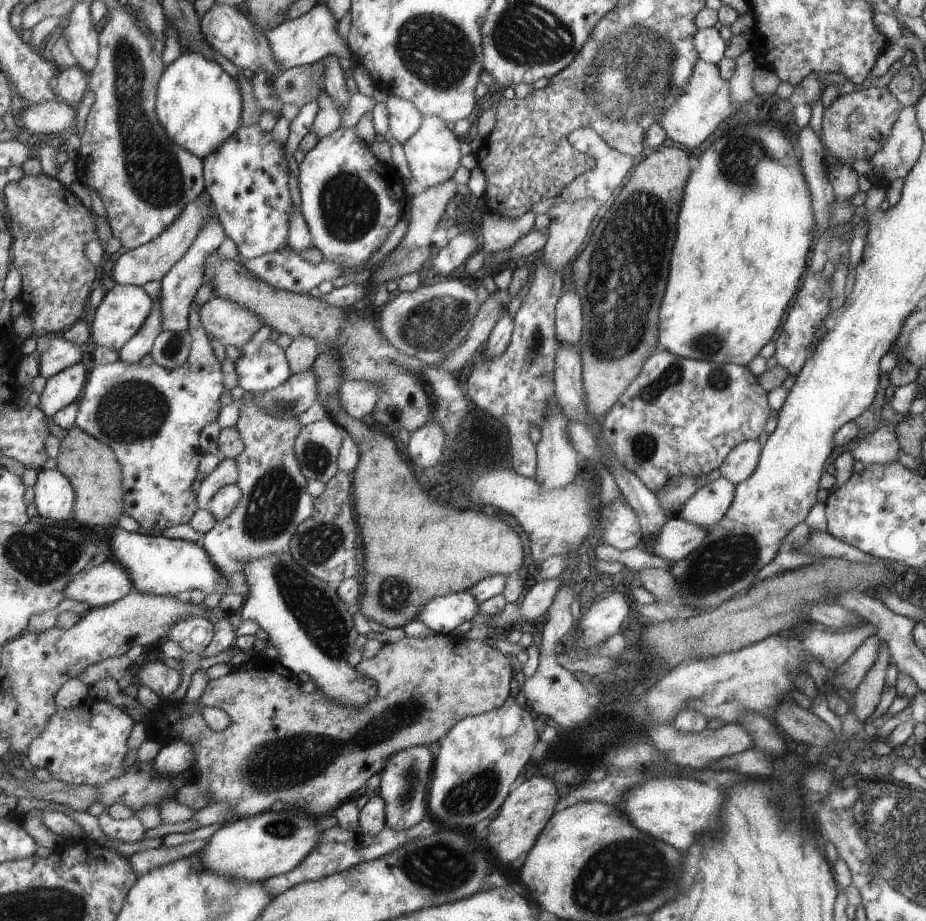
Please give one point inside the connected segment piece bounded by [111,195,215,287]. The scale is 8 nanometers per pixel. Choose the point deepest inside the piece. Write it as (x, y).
(152, 261)

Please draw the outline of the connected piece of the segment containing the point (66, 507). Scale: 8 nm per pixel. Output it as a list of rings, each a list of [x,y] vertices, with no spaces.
[[[58,468],[43,470],[35,487],[39,513],[53,520],[68,520],[75,515],[78,499],[72,480]]]

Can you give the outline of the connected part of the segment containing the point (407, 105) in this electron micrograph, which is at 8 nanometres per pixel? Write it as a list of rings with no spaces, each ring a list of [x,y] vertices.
[[[387,93],[379,95],[381,102],[388,106],[389,130],[392,136],[402,145],[414,132],[421,128],[424,115],[421,110],[407,99],[402,99]]]

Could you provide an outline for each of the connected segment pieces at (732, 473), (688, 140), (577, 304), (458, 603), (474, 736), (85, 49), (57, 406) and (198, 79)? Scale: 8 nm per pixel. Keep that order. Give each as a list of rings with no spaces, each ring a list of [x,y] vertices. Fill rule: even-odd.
[[[748,440],[738,444],[720,467],[721,477],[734,486],[744,482],[756,470],[762,451],[759,440]]]
[[[698,59],[698,62],[694,64],[693,75],[688,80],[686,90],[682,90],[678,100],[668,108],[666,114],[662,114],[659,124],[666,130],[668,141],[682,144],[682,147],[696,148],[712,134],[716,124],[719,126],[724,118],[729,118],[728,114],[731,115],[738,110],[736,105],[738,104],[732,106],[730,82],[722,77],[718,64]]]
[[[568,286],[561,290],[556,308],[556,327],[559,342],[576,344],[580,347],[582,336],[583,306],[580,294],[574,290],[574,286]]]
[[[461,591],[446,596],[434,596],[418,610],[415,620],[420,620],[430,632],[447,634],[459,625],[470,621],[479,613],[479,604],[469,591]]]
[[[510,696],[501,708],[466,716],[438,740],[437,765],[430,786],[430,810],[446,826],[474,826],[490,818],[511,795],[512,782],[522,774],[538,742],[532,716]]]
[[[78,2],[64,33],[81,69],[92,74],[99,64],[102,46],[101,34],[94,24],[90,2]]]
[[[82,362],[50,378],[41,396],[42,411],[51,418],[56,417],[64,408],[82,399],[88,380],[88,368]]]
[[[183,51],[170,66],[165,66],[157,89],[157,116],[164,126],[169,138],[172,138],[188,152],[196,154],[202,160],[216,148],[222,147],[230,136],[240,128],[242,98],[236,78],[232,78],[220,64],[210,60],[208,55],[200,52]]]

